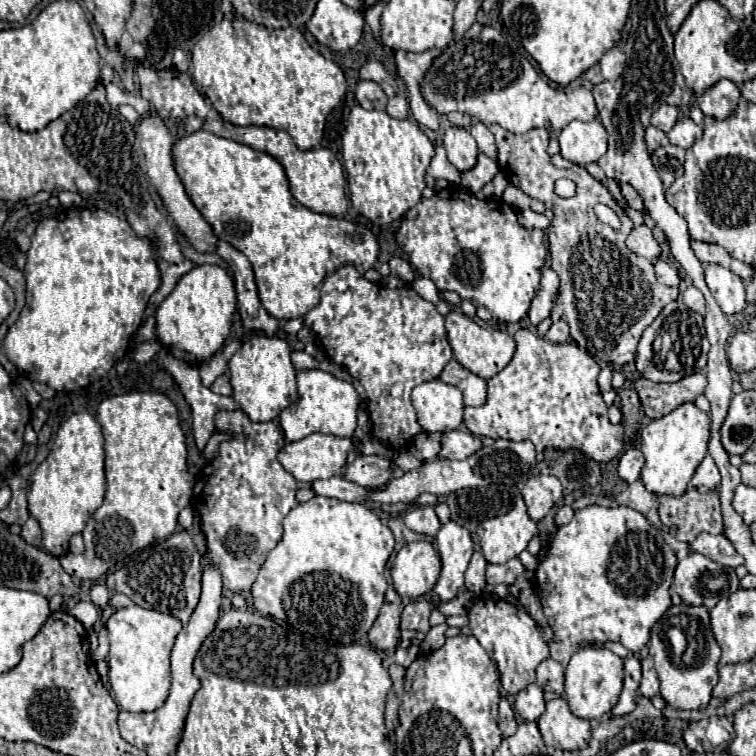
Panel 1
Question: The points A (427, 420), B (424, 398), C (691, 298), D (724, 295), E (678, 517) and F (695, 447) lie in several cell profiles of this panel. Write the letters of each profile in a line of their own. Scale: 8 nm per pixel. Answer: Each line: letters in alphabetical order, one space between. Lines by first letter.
A B
C
D
E
F

